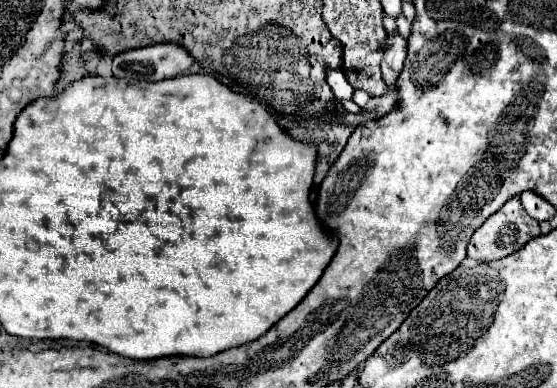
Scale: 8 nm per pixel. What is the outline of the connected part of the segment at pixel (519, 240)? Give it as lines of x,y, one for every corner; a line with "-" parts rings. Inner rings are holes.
510,198
496,214
492,214
492,218
488,218
470,238
468,242
468,258
478,260
478,262
492,262
492,260
500,260
516,250
520,250
528,240
540,236
540,226
534,218
528,218
526,210
520,204
520,198

